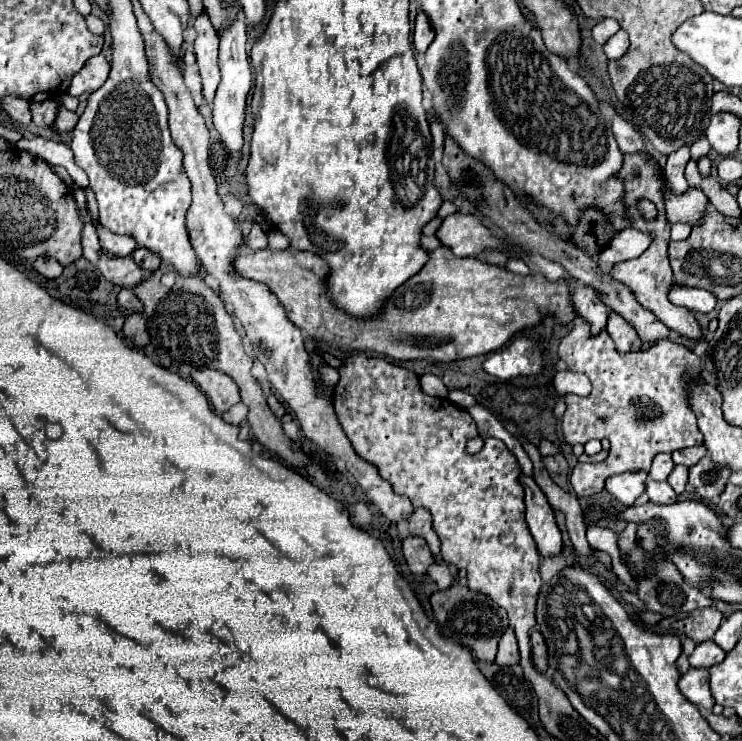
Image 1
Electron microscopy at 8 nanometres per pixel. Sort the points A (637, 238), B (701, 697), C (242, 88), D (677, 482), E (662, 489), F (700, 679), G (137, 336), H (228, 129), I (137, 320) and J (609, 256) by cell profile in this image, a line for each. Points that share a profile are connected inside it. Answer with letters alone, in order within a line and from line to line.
A J
B F
C H
D
E
G I

